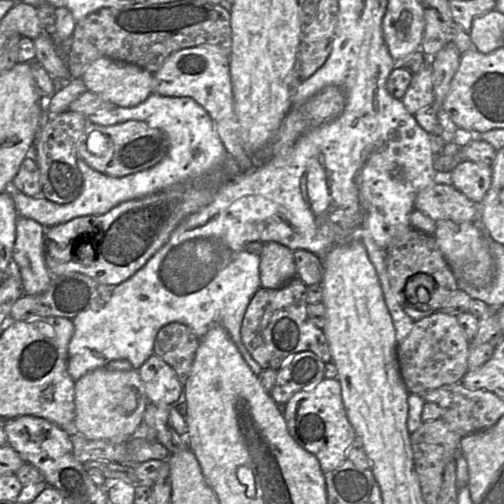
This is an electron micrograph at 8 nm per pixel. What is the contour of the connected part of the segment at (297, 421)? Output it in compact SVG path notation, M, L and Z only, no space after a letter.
M324 378L314 388L294 394L285 405L284 418L291 436L302 448L317 457L324 473L336 469L347 460L347 452L357 435L347 418L338 379Z

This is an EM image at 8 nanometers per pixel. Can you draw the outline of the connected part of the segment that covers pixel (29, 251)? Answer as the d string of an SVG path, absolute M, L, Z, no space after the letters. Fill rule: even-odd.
M18 217L13 261L17 264L25 295L38 295L48 289L52 276L43 252L45 227L38 222Z

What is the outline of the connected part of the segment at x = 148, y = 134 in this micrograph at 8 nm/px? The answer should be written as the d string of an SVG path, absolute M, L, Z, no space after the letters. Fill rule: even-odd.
M130 120L111 126L100 126L88 122L79 137L75 154L92 169L112 177L123 177L146 170L158 164L167 154L169 138L158 128L143 121Z

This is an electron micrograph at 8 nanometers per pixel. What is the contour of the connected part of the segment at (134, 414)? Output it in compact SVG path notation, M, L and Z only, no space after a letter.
M106 367L86 373L75 383L75 419L72 432L90 440L127 442L137 435L149 403L138 370L109 371Z

